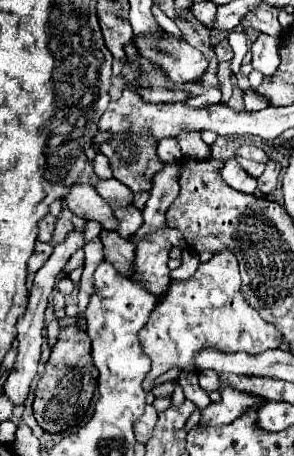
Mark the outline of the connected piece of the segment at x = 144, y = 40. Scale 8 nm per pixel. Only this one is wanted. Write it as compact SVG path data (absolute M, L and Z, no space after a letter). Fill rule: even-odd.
M134 35L132 43L144 59L164 69L174 83L196 81L206 71L206 59L202 53L174 35Z

